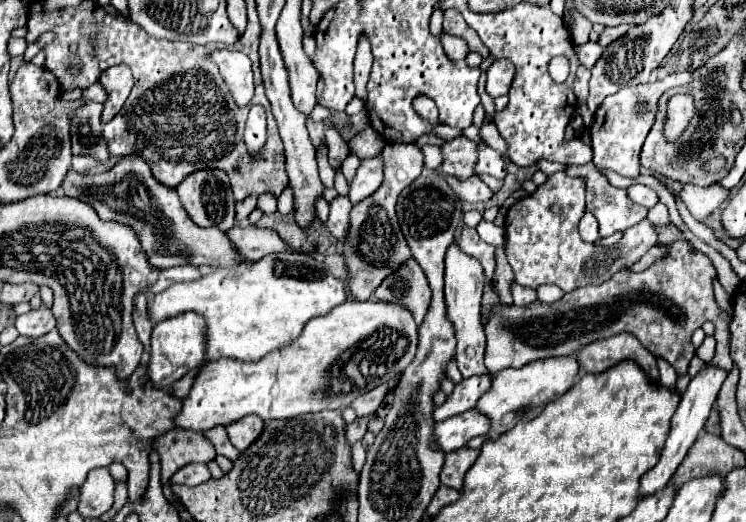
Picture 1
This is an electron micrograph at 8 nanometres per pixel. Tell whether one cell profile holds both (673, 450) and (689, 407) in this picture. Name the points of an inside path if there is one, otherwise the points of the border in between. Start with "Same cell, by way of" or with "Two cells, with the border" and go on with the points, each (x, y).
Same cell, by way of (683, 428)

